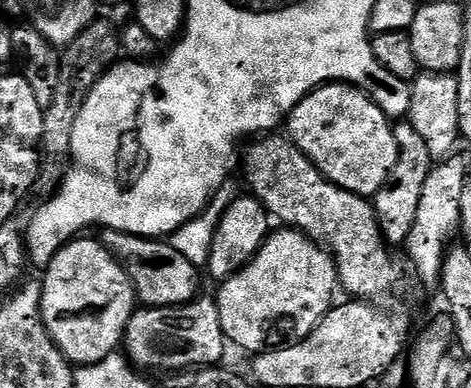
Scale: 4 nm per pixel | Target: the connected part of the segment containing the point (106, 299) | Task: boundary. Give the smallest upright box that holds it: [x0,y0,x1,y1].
[41,239,135,366]

